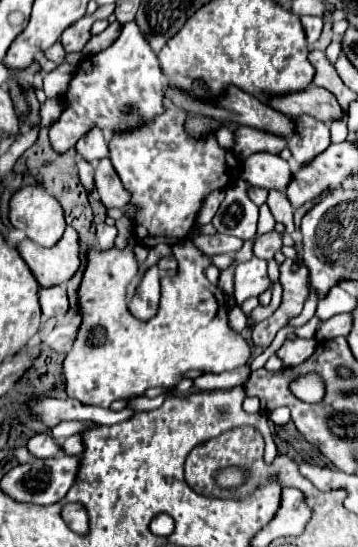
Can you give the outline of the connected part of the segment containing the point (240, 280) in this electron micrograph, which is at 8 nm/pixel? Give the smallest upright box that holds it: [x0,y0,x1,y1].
[234,257,271,305]

